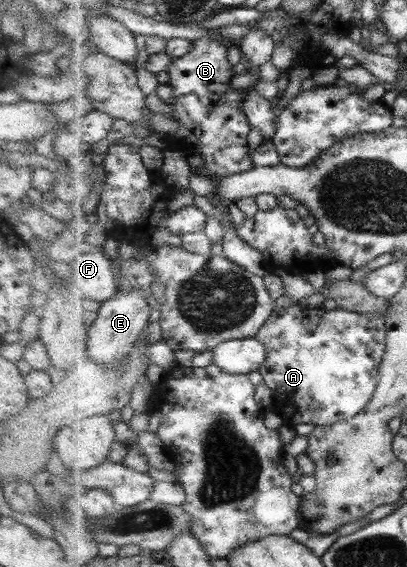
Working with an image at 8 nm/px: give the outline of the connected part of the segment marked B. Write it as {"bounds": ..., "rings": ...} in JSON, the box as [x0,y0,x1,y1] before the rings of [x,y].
{"bounds":[165,37,254,181],"rings":[[[198,37],[194,49],[186,56],[176,58],[170,65],[170,81],[168,82],[176,97],[174,97],[173,118],[180,124],[176,133],[165,135],[169,150],[187,151],[187,156],[198,152],[205,160],[203,174],[217,181],[234,174],[243,174],[254,168],[254,158],[250,153],[249,136],[253,130],[249,114],[245,111],[245,102],[254,88],[234,88],[234,73],[228,54],[231,44],[221,38]]]}

